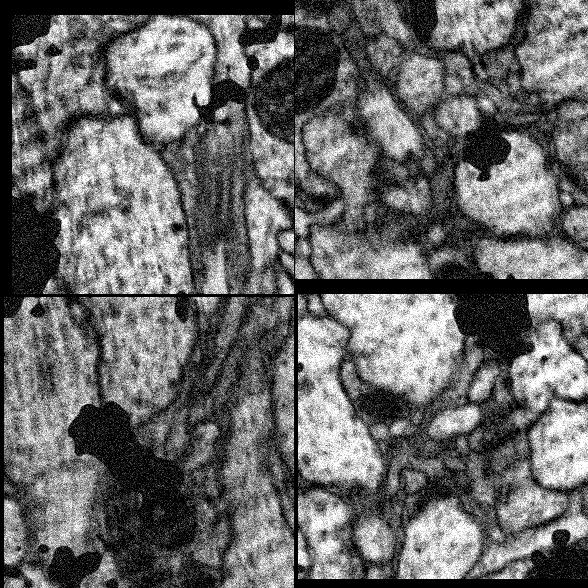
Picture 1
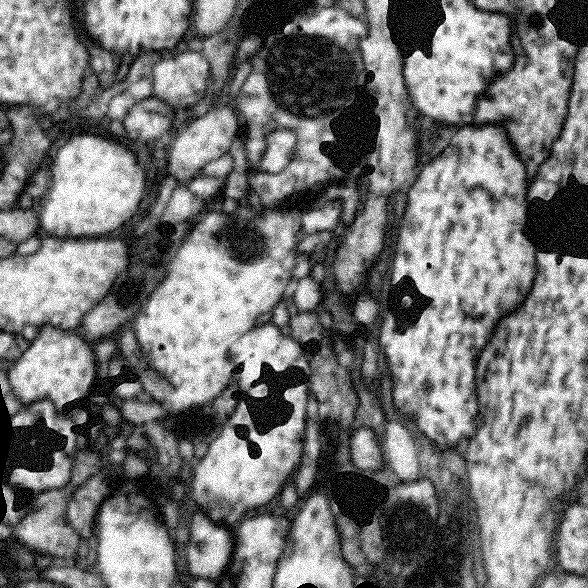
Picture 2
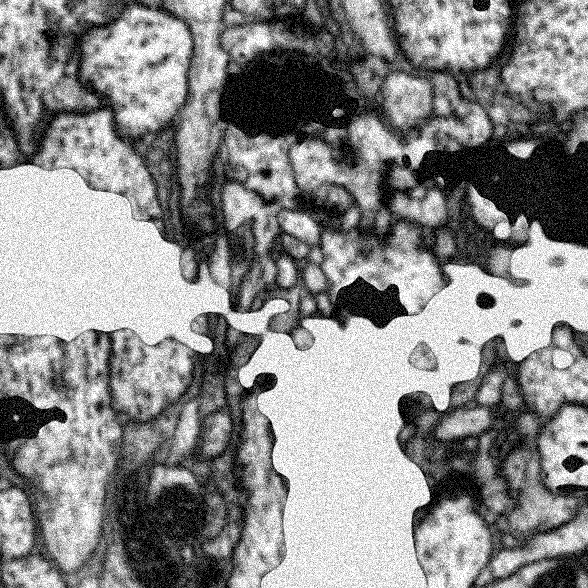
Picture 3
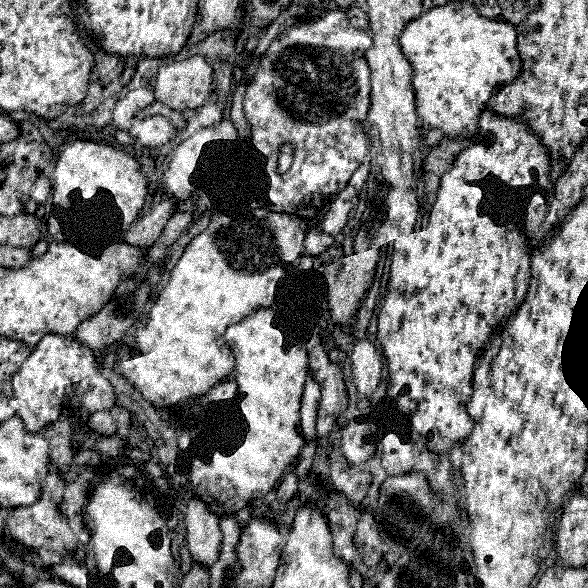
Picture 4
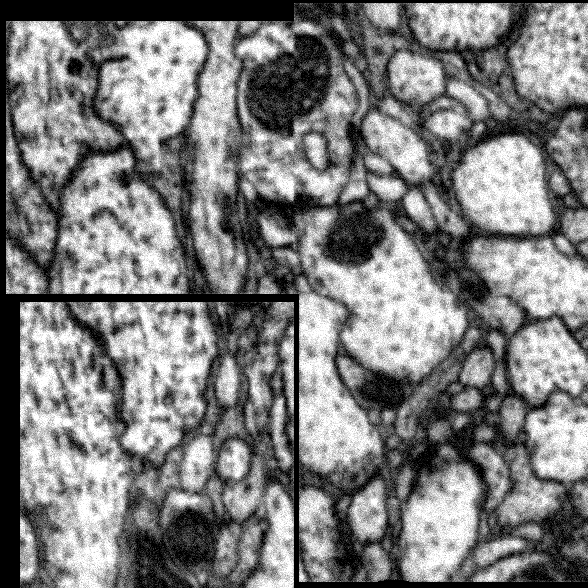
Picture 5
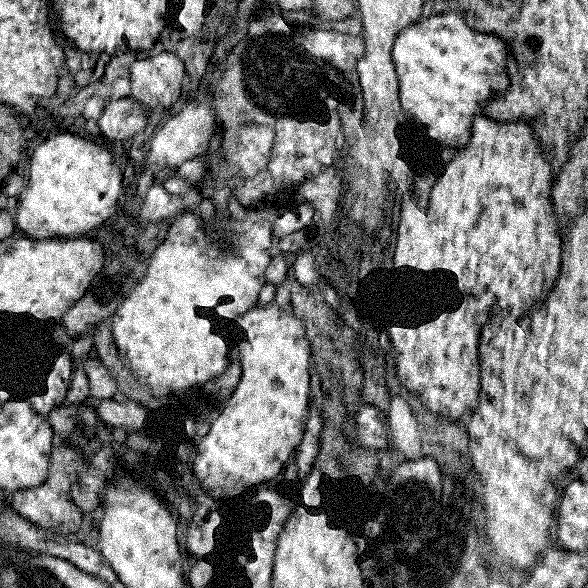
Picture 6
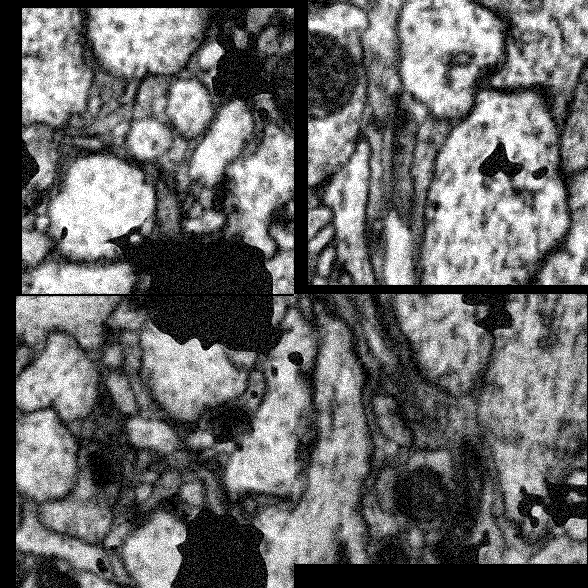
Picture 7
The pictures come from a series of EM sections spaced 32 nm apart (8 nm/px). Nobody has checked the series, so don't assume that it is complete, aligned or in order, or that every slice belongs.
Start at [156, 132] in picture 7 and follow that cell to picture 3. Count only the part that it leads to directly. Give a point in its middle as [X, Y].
[471, 126]

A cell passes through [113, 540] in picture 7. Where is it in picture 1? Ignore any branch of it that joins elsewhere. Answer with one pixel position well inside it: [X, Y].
[494, 531]

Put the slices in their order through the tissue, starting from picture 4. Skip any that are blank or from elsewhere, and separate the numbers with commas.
4, 5, 2, 6, 3, 1, 7

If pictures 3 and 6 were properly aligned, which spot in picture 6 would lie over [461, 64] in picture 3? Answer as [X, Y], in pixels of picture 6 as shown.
[103, 46]

